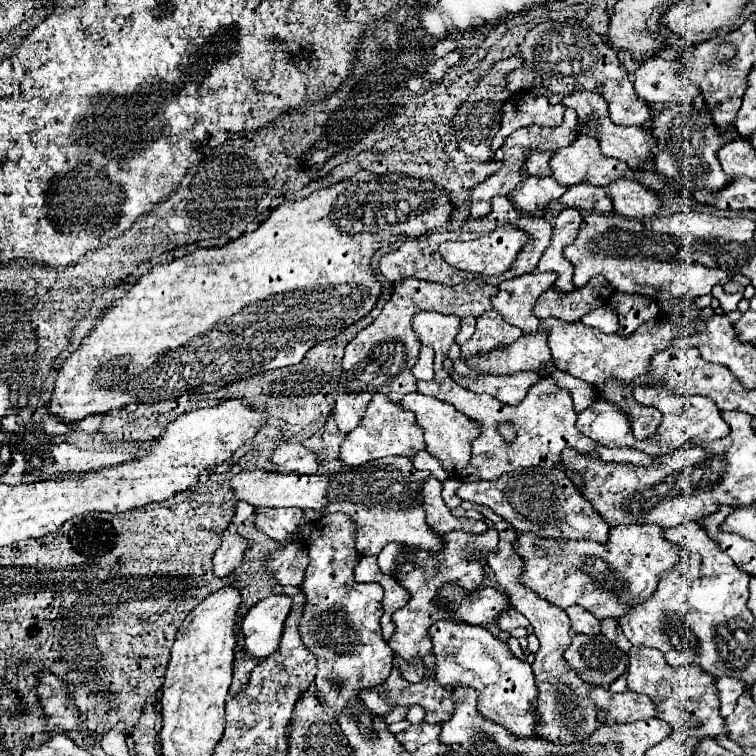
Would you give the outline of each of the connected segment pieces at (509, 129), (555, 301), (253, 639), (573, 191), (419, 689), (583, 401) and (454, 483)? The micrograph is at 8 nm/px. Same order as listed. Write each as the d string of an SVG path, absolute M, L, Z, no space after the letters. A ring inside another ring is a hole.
M528 91L512 95L510 101L504 103L504 115L502 125L492 141L492 151L498 151L504 143L504 139L514 133L520 127L528 125L540 125L540 127L556 127L562 123L564 107L550 105L546 97L532 97Z
M594 277L588 281L586 287L574 291L558 291L550 287L538 297L534 305L534 315L538 319L556 317L574 323L580 321L588 311L608 303L612 295L614 289L604 277Z
M270 595L248 611L248 619L242 621L248 655L264 659L278 651L290 607L292 599L288 595Z
M578 183L566 189L566 193L560 197L560 203L574 209L584 211L598 211L598 213L614 213L612 199L608 197L604 187L596 187L592 183Z
M430 665L430 677L424 677L420 683L412 685L408 683L406 679L402 679L398 667L394 667L394 675L384 683L384 687L378 687L376 689L366 689L366 691L360 691L360 697L364 701L364 705L374 713L374 715L384 715L388 711L390 705L420 705L426 709L426 721L428 723L444 723L444 719L448 719L448 715L452 715L452 699L450 699L450 693L448 689L440 687L440 683L436 683L436 677L434 677L434 667Z
M556 371L556 373L552 373L550 377L556 381L558 387L570 391L570 395L572 395L572 399L574 399L574 409L576 409L576 413L584 411L586 407L590 407L592 401L596 401L596 393L594 393L594 389L588 389L588 387L590 387L588 383L576 379L576 377L572 377L572 375L566 375L564 371Z
M450 477L450 479L444 481L444 503L450 509L454 509L454 507L458 507L462 503L462 499L456 497L456 487L460 487L460 483L462 481L460 479L454 479L454 477Z

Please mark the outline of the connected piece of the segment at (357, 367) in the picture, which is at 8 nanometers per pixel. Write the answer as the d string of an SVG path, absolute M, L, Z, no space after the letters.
M406 277L400 285L396 285L392 299L382 309L380 317L360 331L346 347L346 355L342 359L344 373L344 389L338 389L338 401L334 407L338 429L344 433L350 433L362 419L366 405L372 399L374 393L388 395L394 403L400 403L406 393L416 391L416 377L412 375L412 367L418 361L420 353L420 339L416 339L416 333L412 329L412 315L416 311L438 311L446 315L456 317L476 317L488 311L490 297L496 295L498 287L484 283L480 277L462 281L460 285L440 285L440 283L428 283L414 277Z

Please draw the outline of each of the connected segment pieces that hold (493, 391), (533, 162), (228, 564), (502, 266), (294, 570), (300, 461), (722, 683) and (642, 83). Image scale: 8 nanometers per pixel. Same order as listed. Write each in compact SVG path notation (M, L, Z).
M520 371L516 375L465 377L459 375L459 385L474 393L488 393L502 403L520 403L528 393L530 385L538 381L536 371Z
M534 151L528 161L526 161L526 171L534 177L548 177L552 175L552 169L550 169L550 157L554 155L554 151Z
M230 533L230 537L224 541L224 545L218 547L218 551L214 553L214 575L224 579L228 577L244 559L244 551L248 549L248 541L238 535L238 533Z
M504 225L504 227L498 227L494 233L490 233L488 237L480 237L476 241L464 241L464 243L446 241L440 245L440 255L444 257L446 263L450 263L452 267L462 269L462 271L472 271L472 273L480 273L480 275L502 275L504 271L510 269L518 251L522 249L522 245L526 241L528 241L526 233L522 233L514 225Z
M290 543L284 547L278 547L270 553L270 559L266 561L266 567L276 577L280 585L300 587L304 579L304 571L310 563L310 555L304 543Z
M282 443L272 455L272 463L278 465L280 471L284 473L300 473L300 475L308 473L310 475L310 473L320 471L318 457L300 443Z
M720 677L716 685L720 689L720 715L728 717L734 711L738 697L746 691L746 685L734 677Z
M650 57L634 73L636 95L650 105L668 105L668 103L686 103L690 105L700 93L696 85L688 81L682 73L678 59L664 61L660 57Z

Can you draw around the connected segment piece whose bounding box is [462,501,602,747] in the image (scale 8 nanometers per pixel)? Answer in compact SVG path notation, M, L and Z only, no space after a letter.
M464 501L462 503L464 509L476 509L480 511L486 519L490 519L498 531L498 547L496 551L490 551L490 555L484 557L486 565L494 571L500 587L506 591L506 595L510 597L510 605L520 611L532 627L540 627L540 651L538 651L538 663L536 663L536 685L538 685L538 699L532 703L534 705L534 715L536 715L536 737L546 739L554 745L572 745L572 743L582 743L588 741L588 737L602 725L598 721L598 711L596 705L592 703L588 691L592 689L590 683L582 681L578 677L578 673L566 663L564 659L564 651L570 647L572 641L572 625L570 619L566 615L564 609L544 601L542 597L538 597L534 591L530 591L528 587L524 587L520 583L520 575L524 569L522 557L514 553L512 543L516 541L516 531L504 521L500 519L492 509L484 507L484 505L474 505Z

